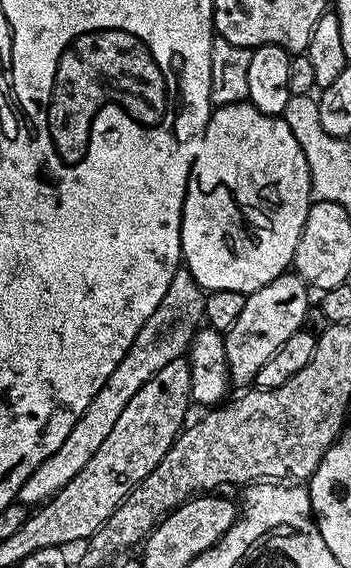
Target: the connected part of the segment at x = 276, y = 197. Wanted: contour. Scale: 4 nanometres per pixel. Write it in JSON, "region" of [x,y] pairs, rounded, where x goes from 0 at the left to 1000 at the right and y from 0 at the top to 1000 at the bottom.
{"region":[[[707,178],[615,190],[598,201],[595,218],[584,222],[584,239],[538,306],[538,324],[527,335],[527,359],[516,370],[516,452],[524,475],[544,481],[553,495],[587,516],[678,512],[709,519],[721,512],[749,509],[749,502],[783,495],[783,488],[815,482],[826,475],[840,452],[840,431],[852,431],[852,410],[863,410],[863,389],[875,389],[875,368],[889,350],[886,298],[875,290],[875,276],[863,269],[852,248],[840,248],[840,234],[829,234],[809,208],[749,199],[738,192],[726,192],[721,183]]]}

